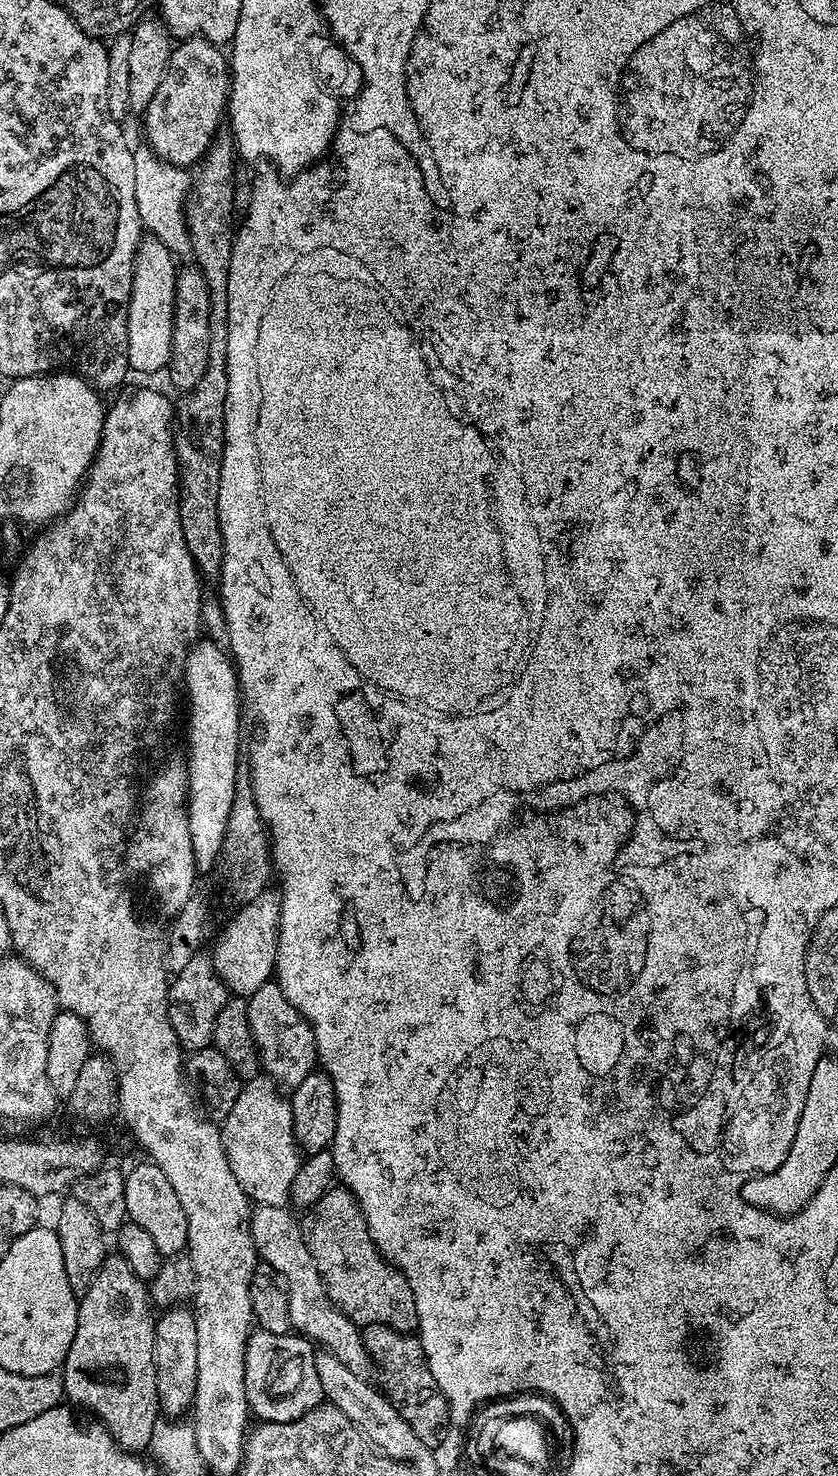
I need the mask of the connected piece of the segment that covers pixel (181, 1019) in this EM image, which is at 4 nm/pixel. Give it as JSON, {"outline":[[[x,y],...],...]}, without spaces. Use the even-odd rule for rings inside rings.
{"outline":[[[198,955],[188,966],[183,967],[180,973],[171,977],[168,985],[168,998],[174,1007],[170,1015],[176,1037],[180,1039],[181,1049],[194,1053],[213,1043],[215,1019],[226,1006],[229,997],[229,985],[220,979],[207,955]]]}

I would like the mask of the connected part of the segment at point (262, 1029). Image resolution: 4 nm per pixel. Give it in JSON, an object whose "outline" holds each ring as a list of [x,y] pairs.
{"outline":[[[275,982],[258,986],[258,990],[247,997],[247,1001],[250,1034],[256,1044],[261,1069],[281,1089],[298,1087],[302,1078],[309,1076],[318,1064],[314,1030],[308,1025],[307,1018],[290,1004],[286,994],[282,994],[279,984]]]}

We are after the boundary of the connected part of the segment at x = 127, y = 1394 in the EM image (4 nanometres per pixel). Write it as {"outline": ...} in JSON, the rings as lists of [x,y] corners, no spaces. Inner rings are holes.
{"outline":[[[119,1254],[105,1255],[98,1274],[94,1274],[90,1286],[79,1297],[78,1326],[62,1365],[62,1379],[67,1403],[77,1409],[80,1407],[93,1412],[96,1415],[93,1417],[103,1424],[124,1452],[143,1453],[150,1442],[150,1434],[154,1434],[154,1422],[162,1416],[154,1370],[155,1337],[156,1316],[145,1281],[130,1270],[126,1258]]]}

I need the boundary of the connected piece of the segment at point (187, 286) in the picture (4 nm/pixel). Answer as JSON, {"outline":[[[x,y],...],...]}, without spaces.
{"outline":[[[199,269],[179,271],[175,284],[173,306],[172,353],[166,367],[166,375],[181,393],[191,390],[206,370],[206,358],[210,356],[210,294]]]}

